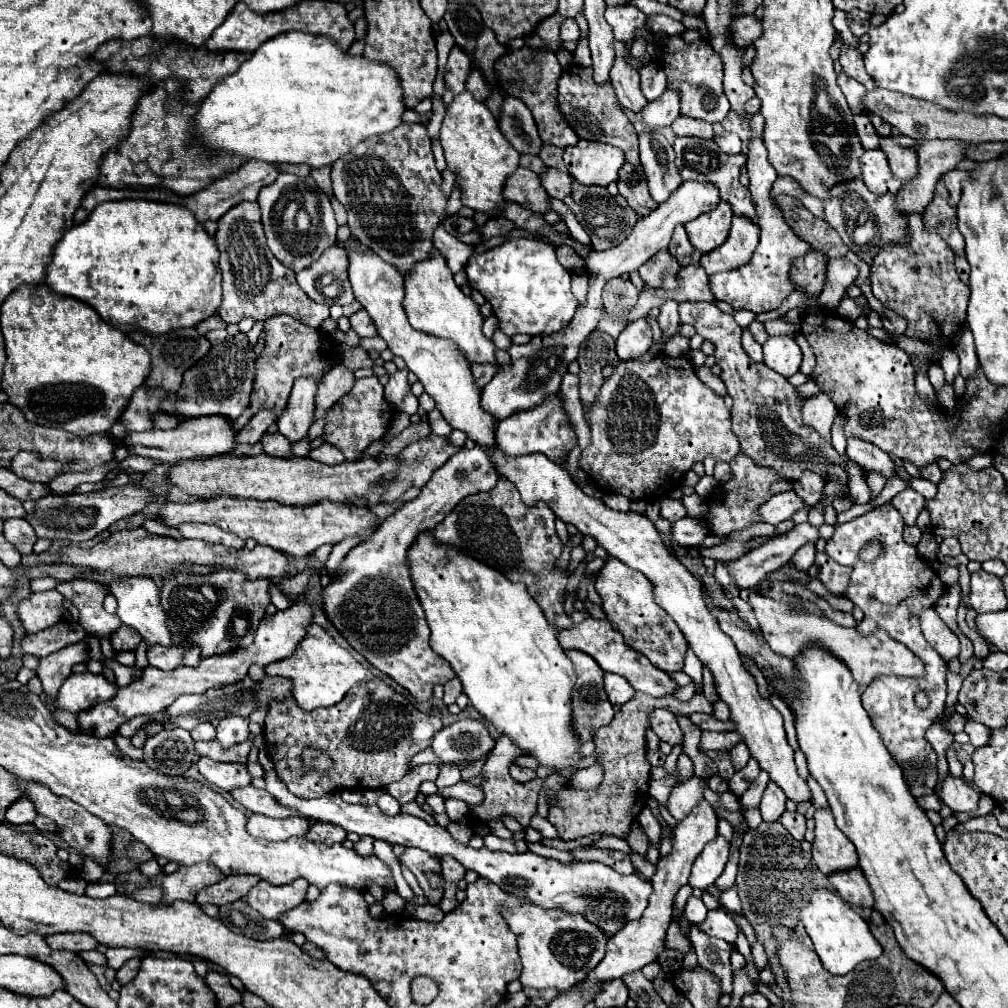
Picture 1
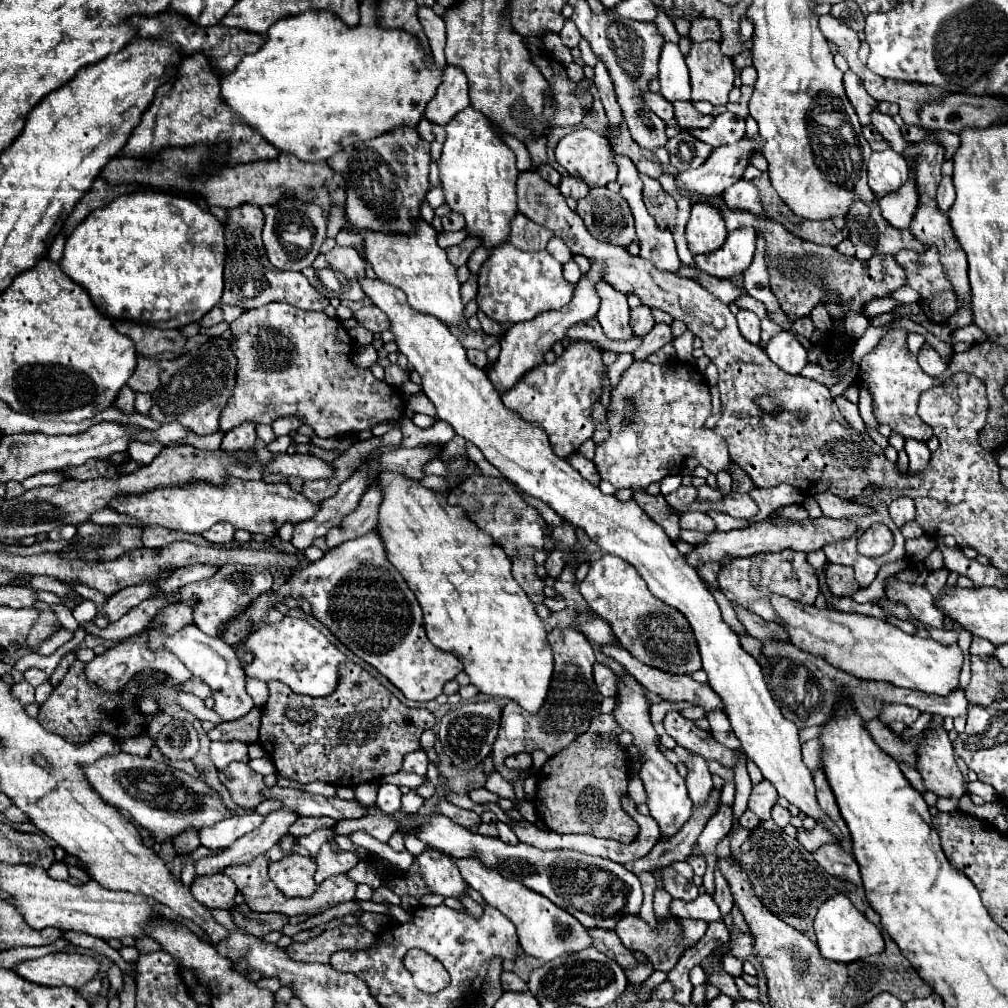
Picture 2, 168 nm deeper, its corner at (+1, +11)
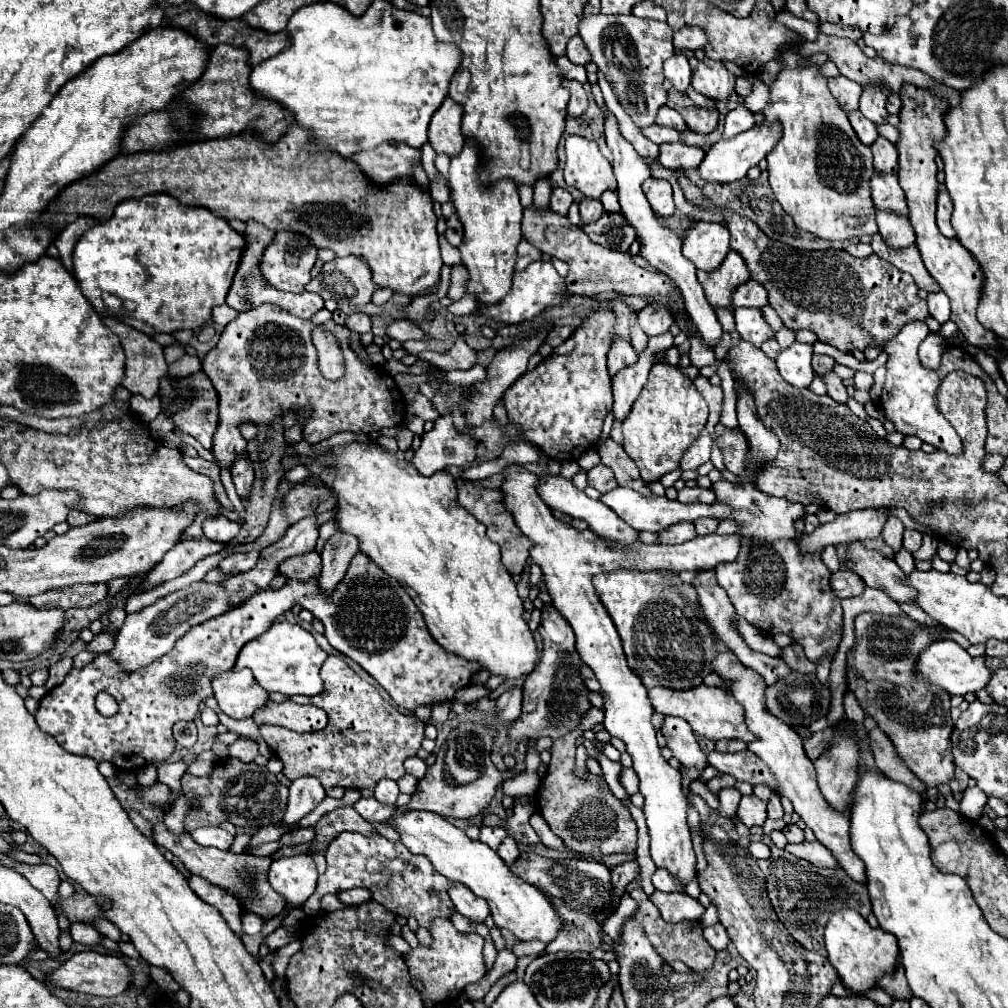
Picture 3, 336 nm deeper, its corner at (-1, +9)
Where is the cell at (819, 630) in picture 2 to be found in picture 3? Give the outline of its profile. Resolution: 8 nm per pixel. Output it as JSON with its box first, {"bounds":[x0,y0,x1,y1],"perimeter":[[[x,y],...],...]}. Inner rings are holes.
{"bounds":[915,641,991,695],"perimeter":[[[933,641],[925,651],[919,653],[919,657],[915,661],[915,677],[919,681],[929,683],[929,685],[941,687],[949,695],[965,695],[969,691],[975,693],[975,691],[983,689],[989,683],[991,673],[985,667],[983,657],[971,657],[959,643],[955,643],[955,641]]]}

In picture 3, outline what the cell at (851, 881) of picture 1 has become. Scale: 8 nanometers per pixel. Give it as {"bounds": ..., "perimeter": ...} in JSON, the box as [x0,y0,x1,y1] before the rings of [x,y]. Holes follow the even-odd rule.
{"bounds":[785,841,839,869],"perimeter":[[[803,841],[803,843],[799,843],[799,845],[787,845],[785,849],[789,849],[793,855],[797,855],[797,857],[809,861],[809,863],[813,863],[815,867],[839,869],[839,863],[837,863],[837,859],[833,857],[833,853],[831,853],[825,845],[821,845],[819,841],[813,841],[813,843]]]}

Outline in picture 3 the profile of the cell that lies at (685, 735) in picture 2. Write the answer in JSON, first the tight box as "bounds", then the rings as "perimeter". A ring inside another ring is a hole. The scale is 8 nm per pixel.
{"bounds":[707,749,775,789],"perimeter":[[[713,749],[711,753],[707,753],[707,761],[719,773],[733,775],[737,781],[745,781],[751,785],[765,783],[771,789],[775,789],[769,767],[765,767],[765,763],[761,763],[761,759],[757,759],[757,755],[753,755],[747,749],[739,751],[739,753],[721,753],[721,751]]]}

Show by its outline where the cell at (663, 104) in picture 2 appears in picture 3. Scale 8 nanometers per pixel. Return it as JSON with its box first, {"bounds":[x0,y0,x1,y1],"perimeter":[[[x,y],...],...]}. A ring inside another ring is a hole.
{"bounds":[657,105,687,129],"perimeter":[[[663,105],[661,107],[661,111],[657,113],[657,123],[659,125],[667,125],[667,127],[675,127],[675,129],[687,129],[687,125],[685,125],[685,121],[681,119],[681,115],[675,111],[675,109],[671,109],[671,107],[667,107],[667,105]]]}

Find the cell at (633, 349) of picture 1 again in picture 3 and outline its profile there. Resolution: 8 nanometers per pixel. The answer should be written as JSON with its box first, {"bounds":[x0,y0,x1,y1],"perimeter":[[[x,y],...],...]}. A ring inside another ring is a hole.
{"bounds":[639,307,673,335],"perimeter":[[[645,307],[639,311],[639,325],[647,335],[661,335],[665,333],[673,323],[673,317],[665,307]]]}

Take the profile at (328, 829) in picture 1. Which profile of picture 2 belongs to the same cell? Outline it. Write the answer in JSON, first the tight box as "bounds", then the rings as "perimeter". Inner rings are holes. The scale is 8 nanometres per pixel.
{"bounds":[289,817,335,837],"perimeter":[[[299,817],[291,827],[289,827],[289,833],[293,837],[303,837],[303,835],[309,835],[317,829],[323,829],[323,827],[335,827],[335,821],[329,819],[329,817]]]}

